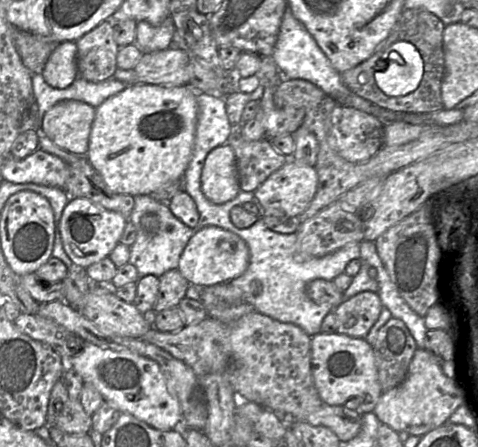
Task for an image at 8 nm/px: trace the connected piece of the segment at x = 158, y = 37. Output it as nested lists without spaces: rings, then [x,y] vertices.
[[[171,16],[159,25],[151,25],[143,20],[137,22],[135,43],[144,53],[165,50],[172,46],[175,31],[176,28]]]

